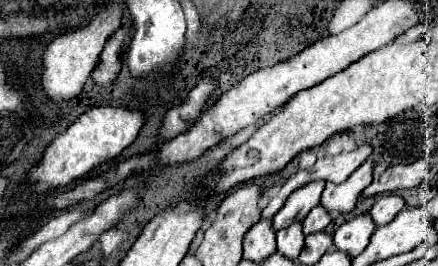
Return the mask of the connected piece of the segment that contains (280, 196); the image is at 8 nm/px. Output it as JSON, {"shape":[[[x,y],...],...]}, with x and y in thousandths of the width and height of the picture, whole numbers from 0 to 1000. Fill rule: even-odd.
{"shape":[[[845,545],[831,553],[813,553],[808,568],[795,575],[772,575],[763,590],[735,590],[726,598],[708,635],[689,635],[680,650],[671,650],[648,695],[644,711],[616,748],[612,778],[598,793],[598,823],[621,823],[653,763],[653,748],[662,741],[662,726],[671,726],[676,711],[712,688],[712,680],[758,680],[758,688],[781,688],[790,680],[849,575]]]}

